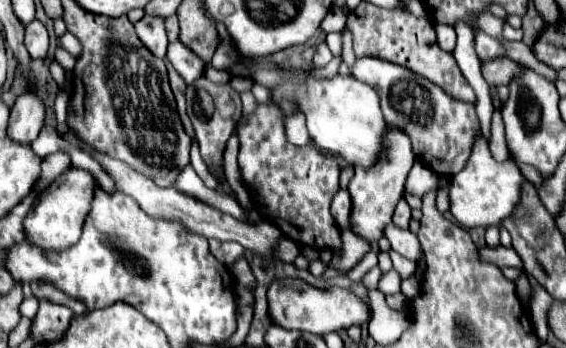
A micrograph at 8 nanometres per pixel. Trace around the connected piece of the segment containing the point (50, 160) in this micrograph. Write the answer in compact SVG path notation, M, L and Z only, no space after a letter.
M53 153L53 155L45 157L41 161L41 177L37 179L33 191L35 193L41 193L57 177L57 173L59 171L65 171L69 165L71 165L71 159L69 159L67 153Z

